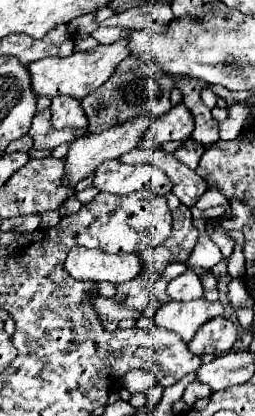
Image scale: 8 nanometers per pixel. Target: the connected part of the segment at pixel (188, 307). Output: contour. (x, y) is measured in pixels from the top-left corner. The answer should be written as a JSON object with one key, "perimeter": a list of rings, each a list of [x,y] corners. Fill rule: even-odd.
{"perimeter":[[[205,297],[193,301],[167,301],[155,315],[155,323],[177,333],[183,341],[191,341],[197,329],[209,319],[223,315],[223,305],[209,303]]]}

